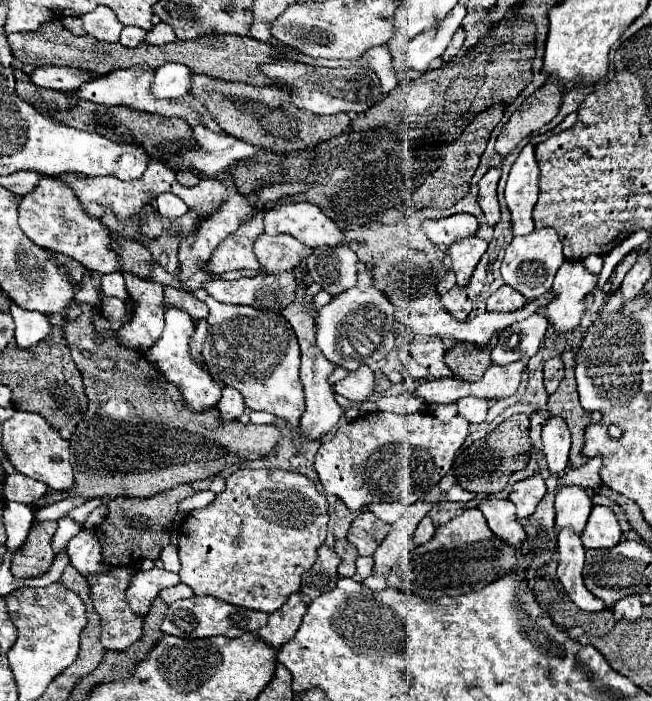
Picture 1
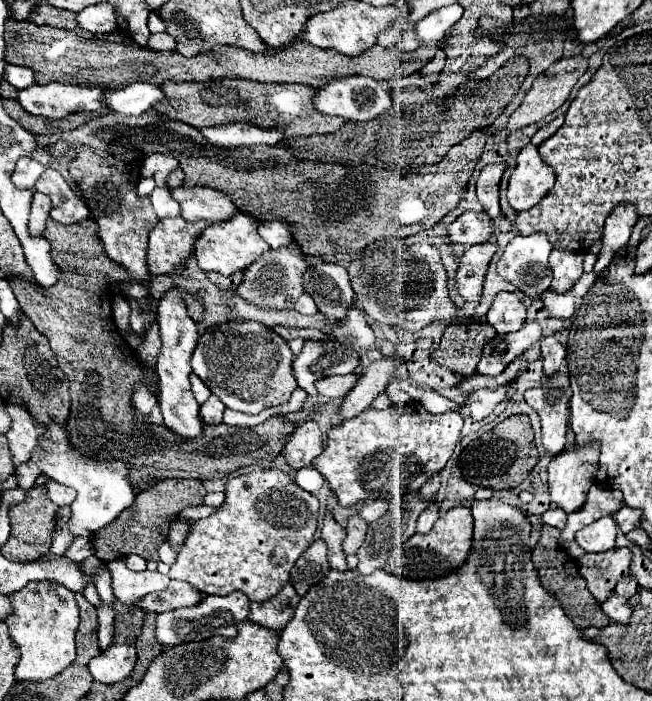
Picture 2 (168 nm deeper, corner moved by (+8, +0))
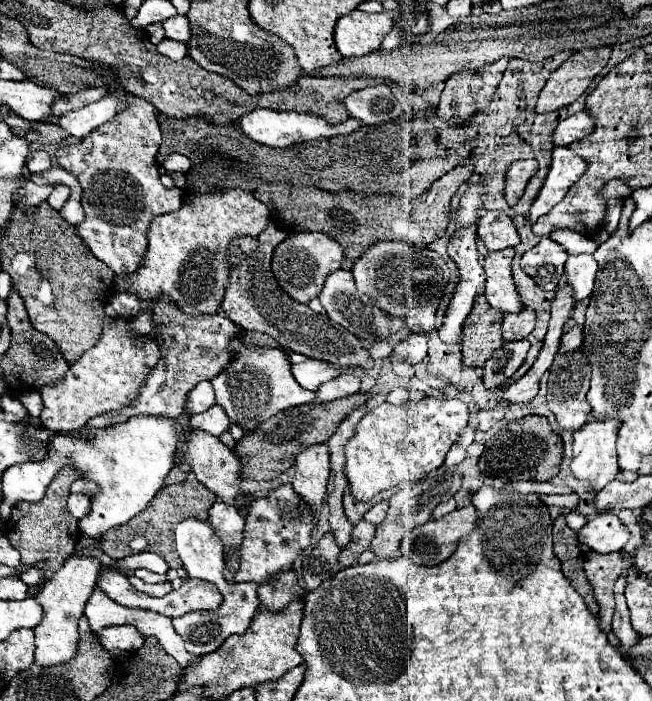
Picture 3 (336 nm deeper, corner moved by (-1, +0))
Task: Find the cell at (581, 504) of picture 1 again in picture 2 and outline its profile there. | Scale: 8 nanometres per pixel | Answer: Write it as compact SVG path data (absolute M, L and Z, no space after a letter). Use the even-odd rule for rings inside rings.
M572 446L570 450L560 452L552 458L548 466L548 488L550 500L558 504L566 514L578 512L586 502L588 488L596 480L598 448L590 446Z

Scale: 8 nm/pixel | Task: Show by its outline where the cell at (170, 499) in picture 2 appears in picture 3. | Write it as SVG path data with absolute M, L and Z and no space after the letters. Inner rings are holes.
M191 472L185 482L161 488L155 494L155 498L147 504L147 508L139 512L139 516L133 516L127 524L121 524L119 528L111 528L111 532L105 532L101 536L101 548L113 560L121 560L125 556L143 551L155 552L163 556L171 568L177 570L181 568L181 558L175 550L175 538L173 538L175 526L185 518L205 520L207 510L215 500L217 500L215 494L209 492L209 488L205 488L203 484L199 484L199 480L195 480L195 474Z

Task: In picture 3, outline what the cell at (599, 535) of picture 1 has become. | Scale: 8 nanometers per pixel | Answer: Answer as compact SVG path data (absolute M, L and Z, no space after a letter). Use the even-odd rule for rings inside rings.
M613 512L597 514L579 530L577 536L581 544L595 550L597 554L619 552L629 540L627 528L621 524L621 520Z

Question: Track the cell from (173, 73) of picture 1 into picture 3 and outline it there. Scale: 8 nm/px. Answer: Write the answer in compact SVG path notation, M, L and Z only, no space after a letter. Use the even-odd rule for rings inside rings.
M109 92L99 102L93 102L79 110L63 114L61 118L57 118L57 126L61 126L73 138L85 138L91 130L95 130L99 124L111 120L125 106L127 106L125 100L121 100Z

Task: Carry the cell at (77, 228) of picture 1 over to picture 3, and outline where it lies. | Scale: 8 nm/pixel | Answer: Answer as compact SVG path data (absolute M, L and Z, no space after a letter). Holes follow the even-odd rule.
M57 186L55 190L53 190L53 194L49 196L49 206L51 208L55 208L55 210L61 210L61 206L67 202L67 198L69 198L69 188L67 186Z

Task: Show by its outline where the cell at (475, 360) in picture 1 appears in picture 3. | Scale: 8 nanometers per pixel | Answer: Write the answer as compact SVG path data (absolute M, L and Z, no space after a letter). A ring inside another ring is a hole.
M475 302L463 328L463 364L483 366L491 354L503 346L503 314L487 302Z

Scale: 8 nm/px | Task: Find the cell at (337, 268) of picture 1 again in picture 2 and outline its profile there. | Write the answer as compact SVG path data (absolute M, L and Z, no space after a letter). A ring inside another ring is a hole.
M316 262L304 272L304 290L314 298L318 310L330 318L340 320L346 308L354 304L354 290L348 272L340 264Z

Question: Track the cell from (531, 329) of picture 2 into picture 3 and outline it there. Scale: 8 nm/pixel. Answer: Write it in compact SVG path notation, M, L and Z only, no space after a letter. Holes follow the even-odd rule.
M529 340L505 342L485 362L485 374L483 374L485 388L487 390L499 390L499 388L503 388L503 384L507 384L511 380L511 376L519 370L519 366L525 362L529 348L531 348Z

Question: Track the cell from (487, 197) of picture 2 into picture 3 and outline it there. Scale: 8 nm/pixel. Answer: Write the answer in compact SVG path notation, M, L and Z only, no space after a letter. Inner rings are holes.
M517 160L509 166L507 176L505 176L505 198L509 206L515 206L519 202L519 198L525 192L527 182L537 172L537 168L539 168L537 160Z

